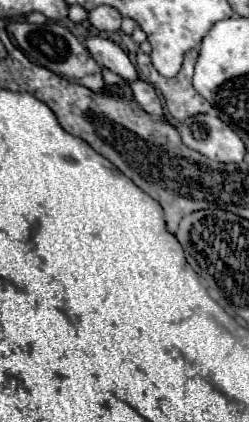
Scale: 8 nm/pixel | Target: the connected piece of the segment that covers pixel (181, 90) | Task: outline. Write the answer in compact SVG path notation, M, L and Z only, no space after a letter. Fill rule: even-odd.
M198 52L186 54L182 70L176 78L160 76L148 56L138 58L138 62L136 62L138 72L146 78L146 82L150 82L156 90L160 90L164 94L166 108L170 110L170 116L174 116L176 120L184 120L198 112L210 112L210 108L212 108L210 102L206 98L202 98L192 86L192 74L194 74L196 60L198 60Z

